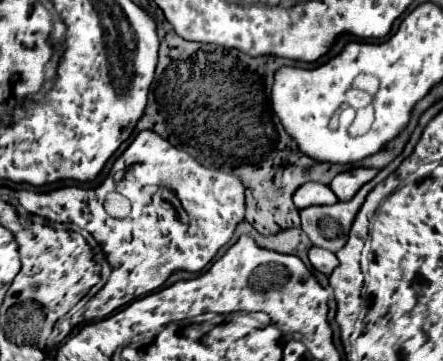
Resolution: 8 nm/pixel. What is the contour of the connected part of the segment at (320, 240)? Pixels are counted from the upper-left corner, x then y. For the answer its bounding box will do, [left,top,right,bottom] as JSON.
[300,185,372,253]

